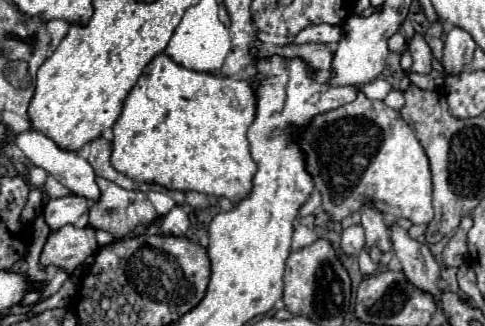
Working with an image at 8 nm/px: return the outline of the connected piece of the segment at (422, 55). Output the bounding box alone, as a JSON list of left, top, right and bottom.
[408,35,432,75]

